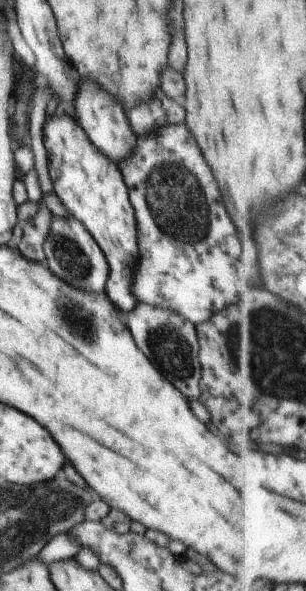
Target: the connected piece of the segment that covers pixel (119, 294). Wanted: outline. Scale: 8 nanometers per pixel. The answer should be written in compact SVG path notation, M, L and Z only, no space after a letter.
M54 113L46 119L42 127L42 141L52 191L67 213L83 223L102 250L108 268L103 292L117 310L128 313L136 305L129 290L134 265L137 264L136 226L120 171L110 159L100 155L100 151L86 139L80 125L66 113Z

